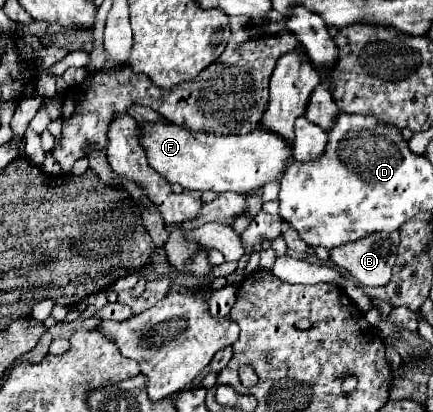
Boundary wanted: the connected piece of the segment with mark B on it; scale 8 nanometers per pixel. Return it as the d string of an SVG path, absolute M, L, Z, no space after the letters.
M399 231L371 233L361 241L343 243L331 249L329 259L361 285L385 285L391 277L399 245Z

